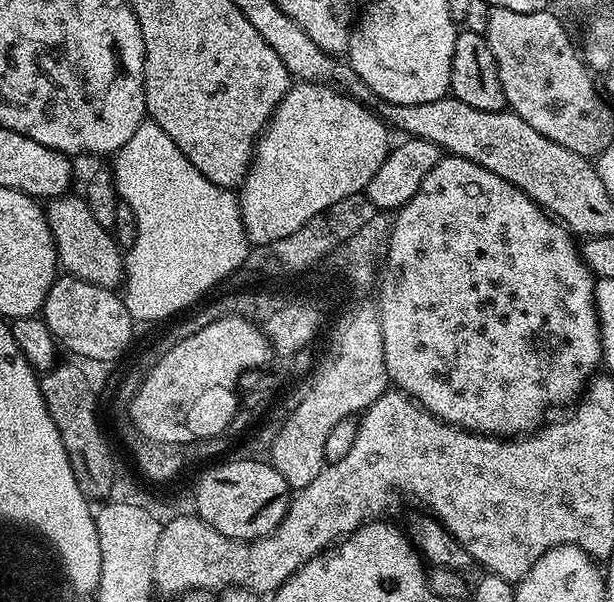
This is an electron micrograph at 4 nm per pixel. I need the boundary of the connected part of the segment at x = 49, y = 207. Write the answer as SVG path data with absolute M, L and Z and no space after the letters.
M82 194L59 195L46 204L45 210L60 268L81 281L112 289L118 288L125 274L124 252L114 234L101 229L101 224L94 219L93 213L89 213L89 205Z

